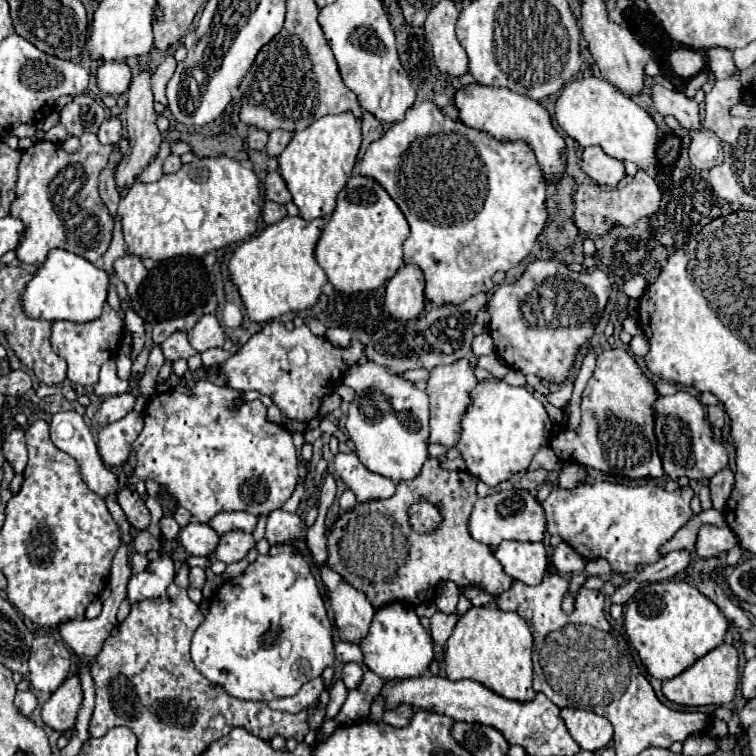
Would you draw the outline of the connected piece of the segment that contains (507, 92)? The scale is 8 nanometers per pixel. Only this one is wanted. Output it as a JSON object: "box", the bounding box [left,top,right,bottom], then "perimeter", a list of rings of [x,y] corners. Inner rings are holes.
{"box":[455,83,565,185],"perimeter":[[[469,83],[469,85],[463,85],[455,93],[455,107],[459,111],[459,119],[467,127],[485,131],[499,141],[511,141],[511,139],[527,141],[533,147],[535,157],[537,157],[549,185],[555,183],[555,179],[565,171],[565,159],[563,159],[565,141],[555,131],[555,127],[551,123],[551,115],[541,107],[541,103],[537,103],[525,95],[513,93],[511,89],[505,89],[505,87],[485,87],[479,83]]]}

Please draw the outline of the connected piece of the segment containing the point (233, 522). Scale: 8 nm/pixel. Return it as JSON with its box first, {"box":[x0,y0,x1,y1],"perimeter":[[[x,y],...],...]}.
{"box":[209,513,257,535],"perimeter":[[[219,513],[217,517],[213,517],[213,521],[209,521],[209,525],[219,535],[229,533],[229,531],[253,533],[257,527],[257,517],[251,513]]]}

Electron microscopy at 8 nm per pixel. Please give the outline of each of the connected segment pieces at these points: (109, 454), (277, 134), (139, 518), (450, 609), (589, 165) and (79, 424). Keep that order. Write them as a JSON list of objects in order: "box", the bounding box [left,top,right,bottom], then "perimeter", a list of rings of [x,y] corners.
[{"box":[99,413,143,467],"perimeter":[[[129,413],[123,419],[105,425],[99,431],[99,455],[105,465],[109,467],[121,467],[125,465],[131,445],[137,439],[137,435],[143,429],[143,415],[139,413]]]},{"box":[265,129,293,157],"perimeter":[[[283,129],[271,131],[271,133],[269,133],[269,143],[267,143],[267,147],[265,147],[265,153],[267,153],[269,157],[277,157],[277,155],[287,147],[287,143],[291,141],[291,137],[293,137],[293,133],[283,131]]]},{"box":[119,487,149,531],"perimeter":[[[125,487],[119,491],[119,505],[121,505],[127,521],[137,531],[149,527],[149,509],[145,507],[145,501],[133,487]]]},{"box":[437,583,461,613],"perimeter":[[[441,583],[439,593],[437,593],[437,609],[443,613],[455,613],[457,607],[457,599],[461,595],[461,587],[455,583]]]},{"box":[581,147,625,187],"perimeter":[[[587,147],[583,151],[581,169],[597,183],[607,187],[617,187],[617,183],[625,177],[623,161],[617,161],[603,153],[601,147]]]},{"box":[51,411,117,497],"perimeter":[[[75,411],[55,413],[51,419],[51,441],[57,449],[77,459],[89,489],[93,489],[101,497],[117,491],[117,475],[103,467],[93,435],[81,415],[77,415]]]}]

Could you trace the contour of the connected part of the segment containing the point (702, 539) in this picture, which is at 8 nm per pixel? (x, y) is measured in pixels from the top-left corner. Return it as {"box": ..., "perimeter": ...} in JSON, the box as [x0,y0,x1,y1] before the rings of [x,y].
{"box":[695,525,737,559],"perimeter":[[[701,525],[695,541],[695,553],[701,559],[709,559],[727,553],[735,545],[737,545],[737,537],[729,527],[721,529],[715,525]]]}

